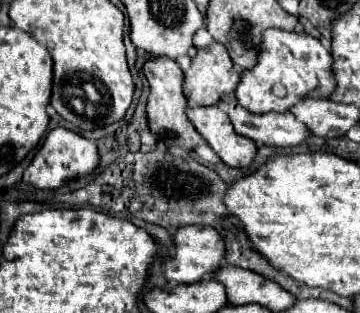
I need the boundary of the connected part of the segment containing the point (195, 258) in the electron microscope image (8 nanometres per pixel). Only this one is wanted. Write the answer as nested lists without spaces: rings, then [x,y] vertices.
[[[186,225],[174,233],[174,253],[164,263],[164,277],[172,283],[200,283],[204,279],[212,279],[216,271],[226,261],[226,241],[214,227],[202,225]]]

